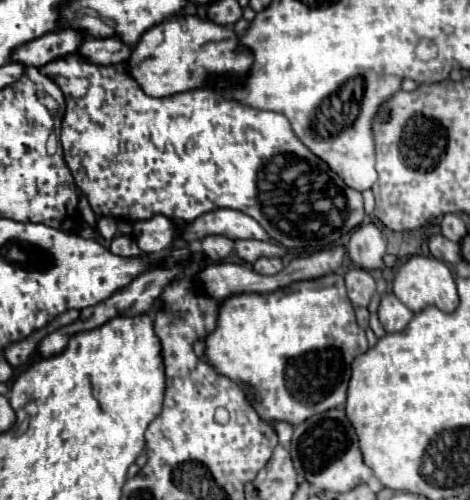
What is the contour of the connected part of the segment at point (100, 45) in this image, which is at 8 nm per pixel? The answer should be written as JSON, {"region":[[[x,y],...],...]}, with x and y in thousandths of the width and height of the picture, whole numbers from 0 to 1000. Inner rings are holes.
{"region":[[[185,72],[181,84],[172,88],[168,104],[189,108],[198,124],[266,124],[279,112],[279,92],[266,88],[253,72],[232,72],[232,76],[194,76]]]}

